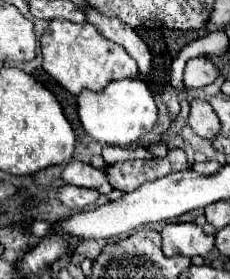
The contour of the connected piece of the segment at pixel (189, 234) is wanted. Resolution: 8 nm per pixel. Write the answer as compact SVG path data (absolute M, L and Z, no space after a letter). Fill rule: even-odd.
M194 222L190 224L166 224L162 228L162 252L164 256L206 256L214 248L214 236L202 232Z

